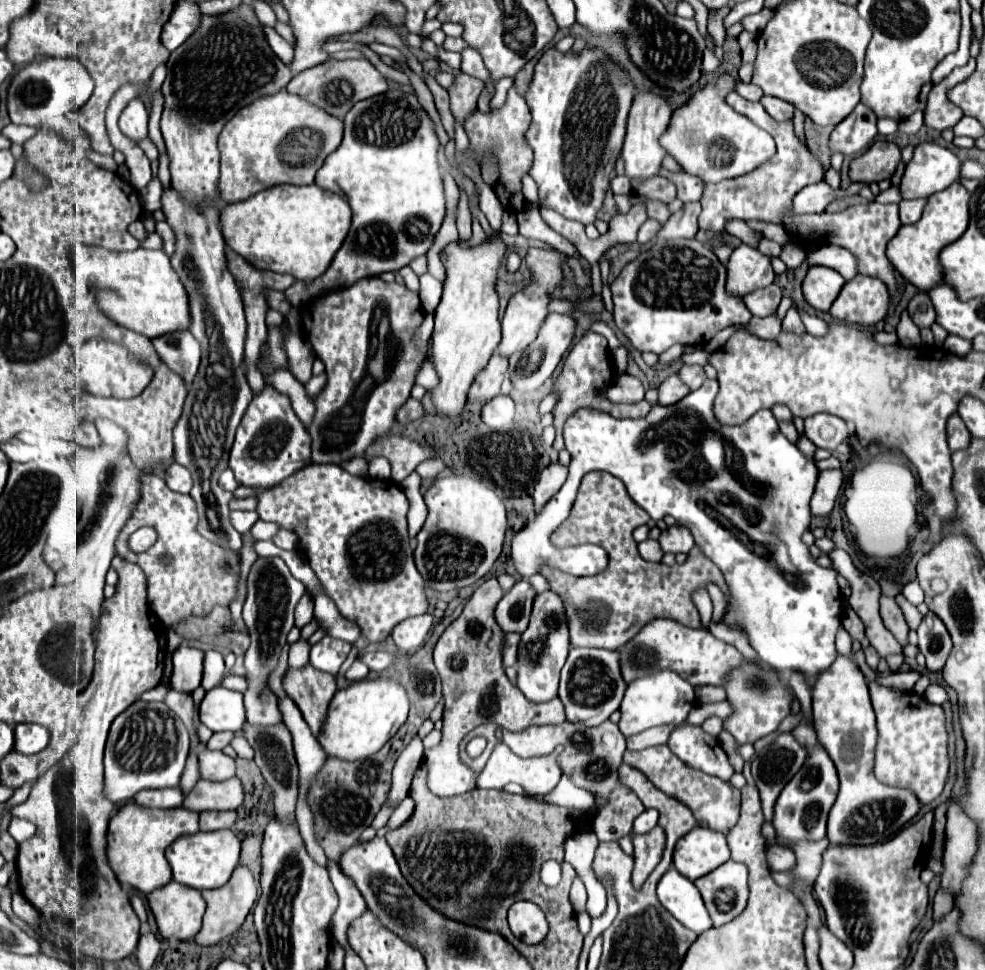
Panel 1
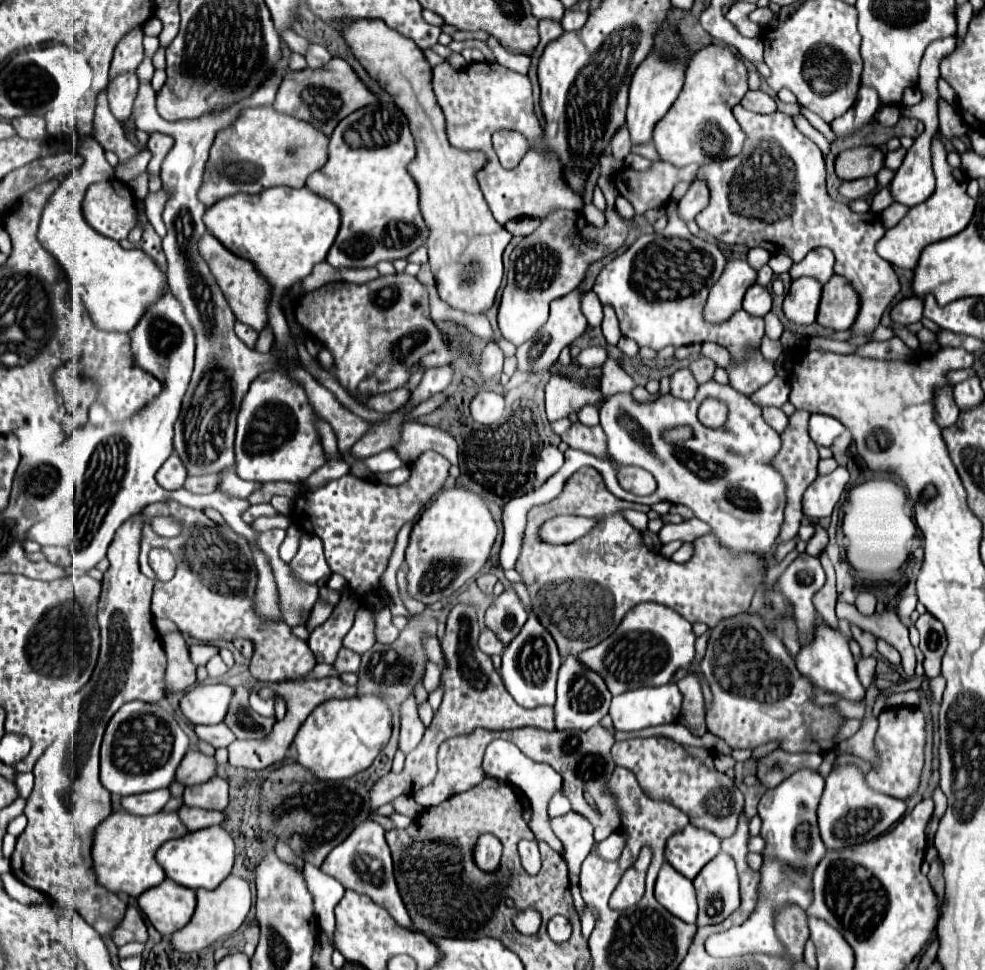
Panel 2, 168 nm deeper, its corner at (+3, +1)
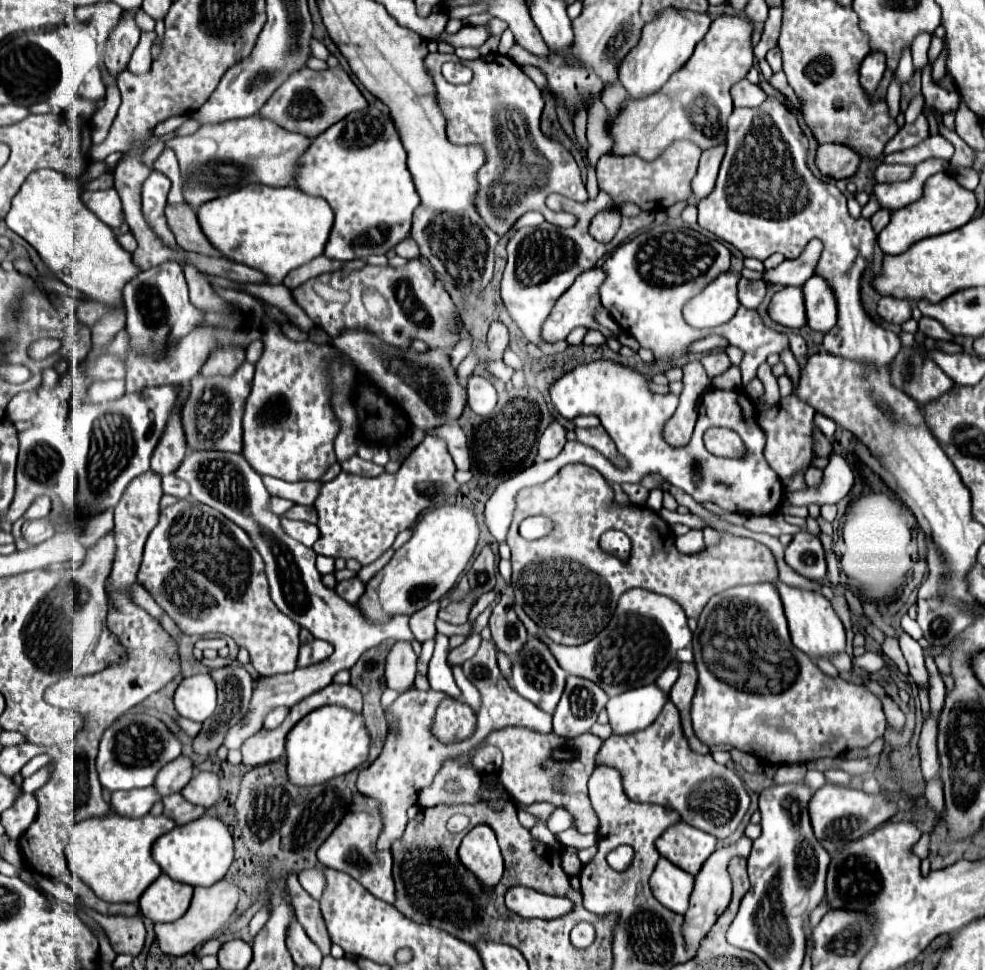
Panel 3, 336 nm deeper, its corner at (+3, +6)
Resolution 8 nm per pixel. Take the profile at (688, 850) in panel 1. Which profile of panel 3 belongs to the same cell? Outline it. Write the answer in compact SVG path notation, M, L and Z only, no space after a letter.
M686 822L670 826L656 840L658 852L690 874L696 874L702 868L704 860L716 850L716 844L716 836L706 834L694 826L688 826Z

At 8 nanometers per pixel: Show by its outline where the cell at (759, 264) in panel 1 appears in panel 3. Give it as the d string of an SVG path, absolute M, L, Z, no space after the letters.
M724 272L714 282L708 284L698 296L694 296L684 306L684 320L694 328L716 328L728 322L740 302L738 302L738 282L740 272Z

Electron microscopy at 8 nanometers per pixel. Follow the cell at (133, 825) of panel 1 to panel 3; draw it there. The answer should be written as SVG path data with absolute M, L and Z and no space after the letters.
M116 812L104 818L88 818L72 828L66 846L66 858L72 874L78 874L100 898L108 902L138 902L142 892L162 874L150 850L156 838L170 832L176 824L172 818L160 814L146 814L142 818L128 818Z

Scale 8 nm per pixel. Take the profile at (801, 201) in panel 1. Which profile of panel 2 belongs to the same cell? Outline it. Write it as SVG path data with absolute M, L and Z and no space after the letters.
M862 177L862 179L854 179L854 181L844 181L842 187L840 187L840 193L848 199L860 199L860 197L866 197L870 193L874 193L878 189L878 181L876 177Z

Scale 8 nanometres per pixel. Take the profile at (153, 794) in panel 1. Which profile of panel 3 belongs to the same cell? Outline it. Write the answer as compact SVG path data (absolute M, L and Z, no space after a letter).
M148 786L144 790L128 790L128 792L112 792L112 808L120 816L132 816L140 818L150 812L150 808L160 800L162 796L156 792L154 786Z

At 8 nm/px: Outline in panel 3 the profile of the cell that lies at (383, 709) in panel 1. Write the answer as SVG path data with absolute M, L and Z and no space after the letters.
M322 706L302 718L286 738L288 778L296 786L316 786L330 778L348 774L366 762L370 752L370 730L364 716L344 706Z

